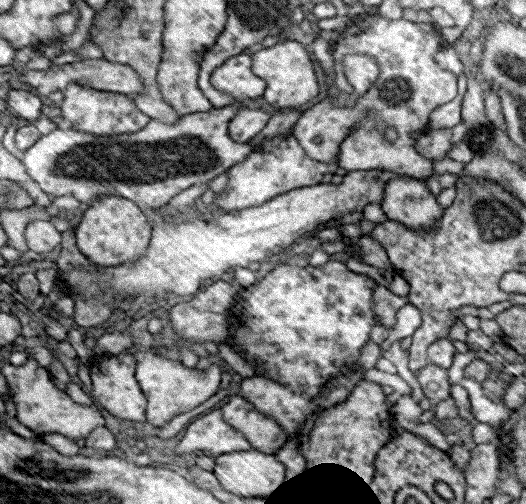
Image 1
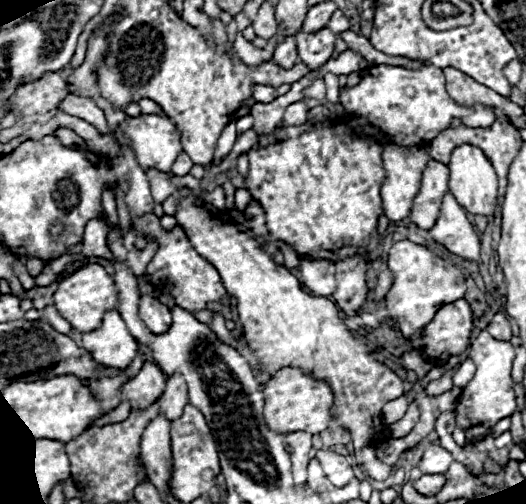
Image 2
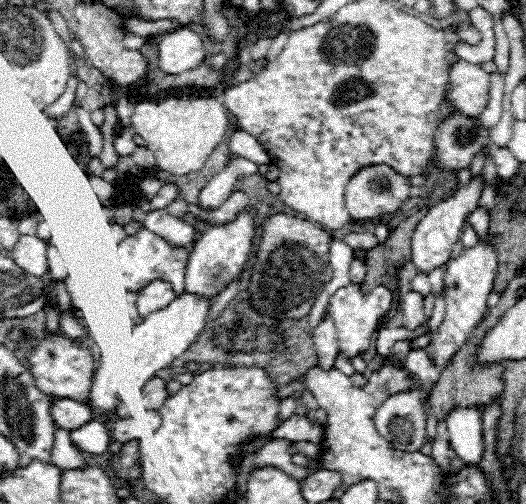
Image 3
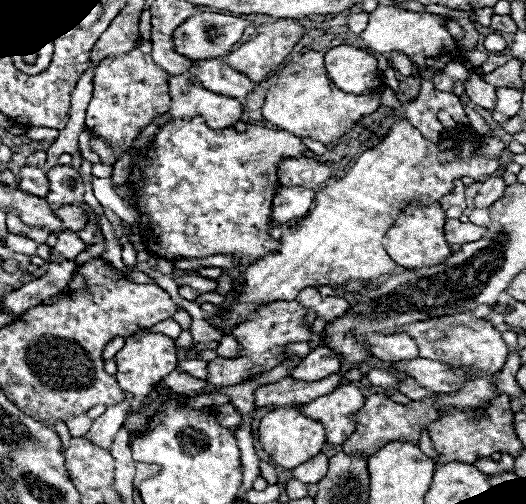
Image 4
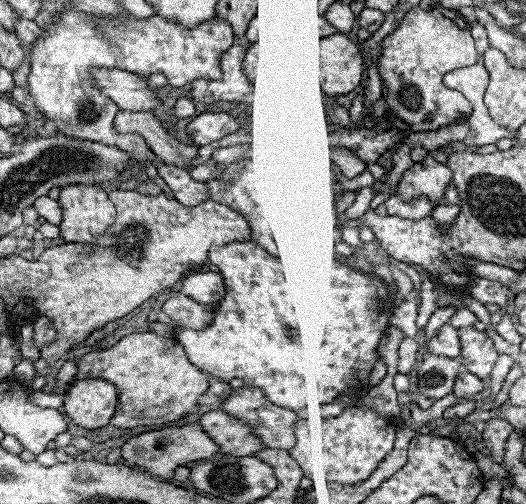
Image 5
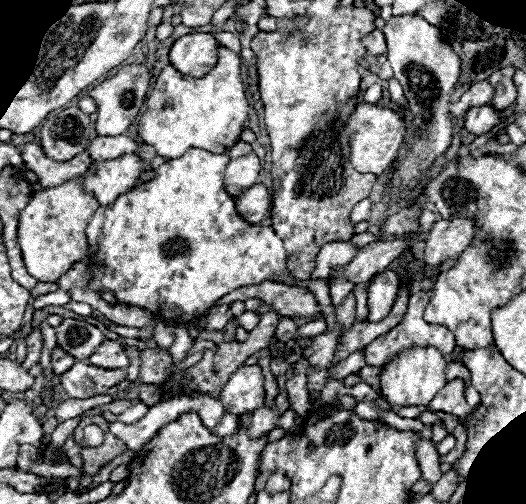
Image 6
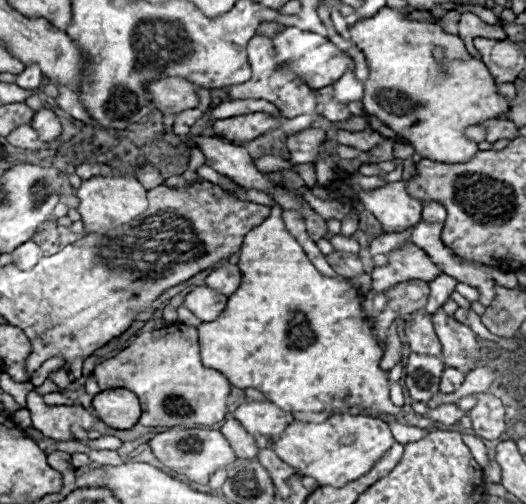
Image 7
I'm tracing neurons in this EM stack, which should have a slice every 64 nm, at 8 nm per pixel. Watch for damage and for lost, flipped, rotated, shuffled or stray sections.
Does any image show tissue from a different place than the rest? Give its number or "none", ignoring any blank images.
3

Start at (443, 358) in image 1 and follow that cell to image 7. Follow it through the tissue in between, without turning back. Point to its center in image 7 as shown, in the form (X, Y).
(419, 331)

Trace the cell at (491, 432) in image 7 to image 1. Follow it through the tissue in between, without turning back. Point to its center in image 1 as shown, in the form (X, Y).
(482, 473)

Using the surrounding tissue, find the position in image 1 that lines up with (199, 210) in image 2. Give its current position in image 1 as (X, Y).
(326, 209)

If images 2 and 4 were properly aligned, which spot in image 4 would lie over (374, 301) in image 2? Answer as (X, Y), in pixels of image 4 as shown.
(321, 146)

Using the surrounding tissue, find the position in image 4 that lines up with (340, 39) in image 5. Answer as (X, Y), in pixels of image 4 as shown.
(288, 467)

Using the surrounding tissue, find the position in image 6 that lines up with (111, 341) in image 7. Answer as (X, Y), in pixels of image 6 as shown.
(255, 76)

